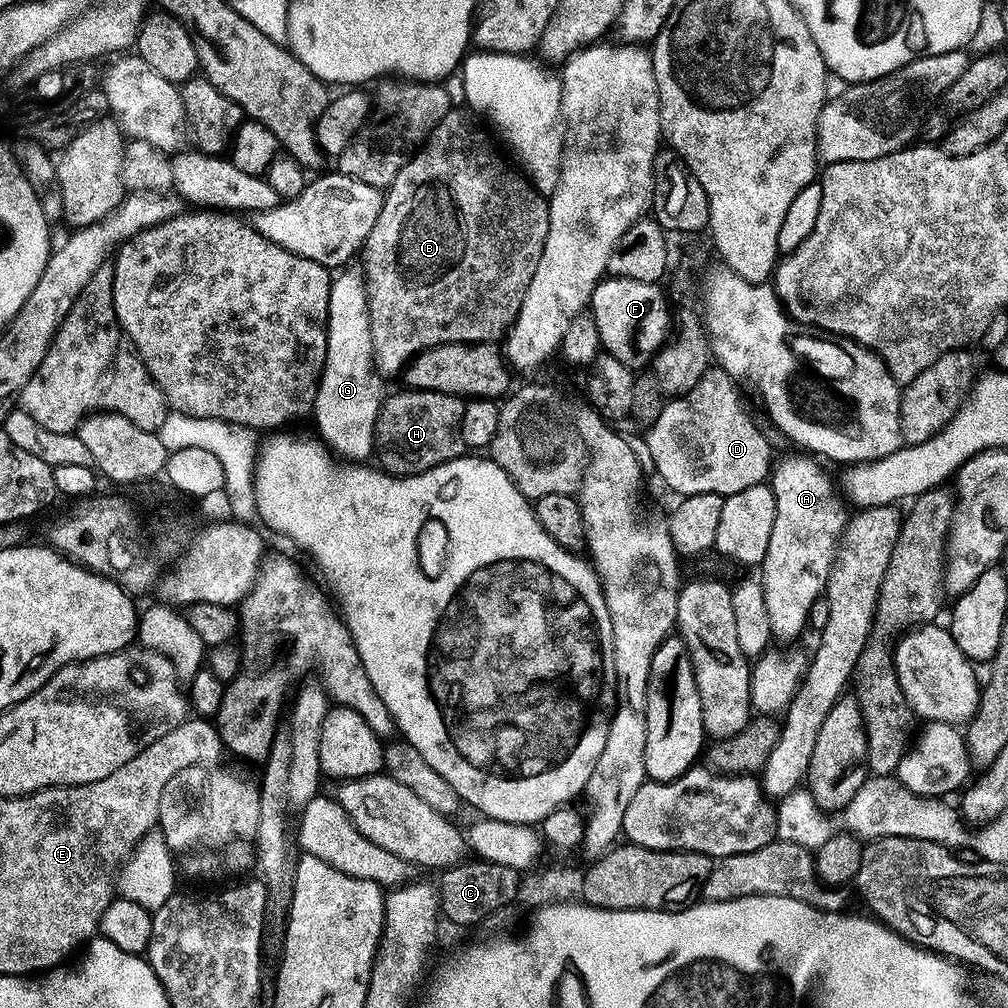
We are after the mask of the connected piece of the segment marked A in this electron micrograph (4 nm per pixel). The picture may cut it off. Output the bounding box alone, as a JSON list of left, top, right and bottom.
[758,455,850,641]

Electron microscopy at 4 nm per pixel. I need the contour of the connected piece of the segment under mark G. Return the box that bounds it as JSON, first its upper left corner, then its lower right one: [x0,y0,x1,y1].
[314,267,386,462]

